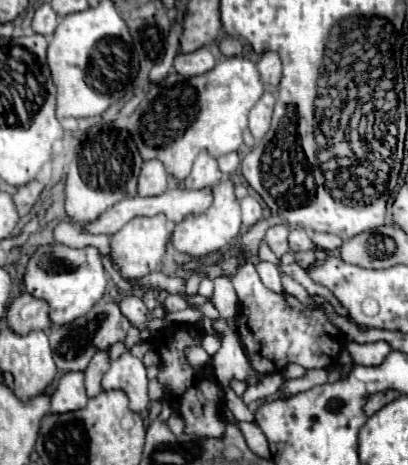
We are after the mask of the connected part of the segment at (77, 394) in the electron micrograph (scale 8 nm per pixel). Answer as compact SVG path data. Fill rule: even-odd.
M68 372L62 376L54 396L52 396L52 412L70 412L84 408L88 402L86 386L84 386L84 372Z

